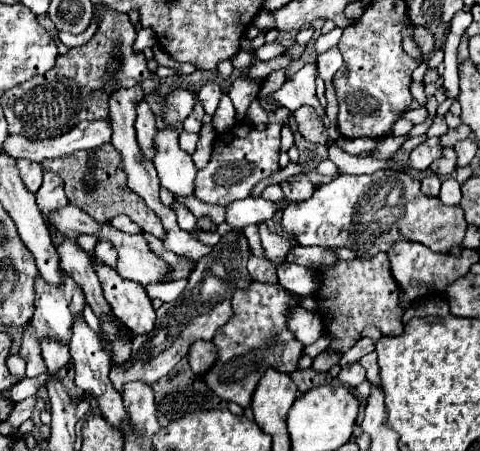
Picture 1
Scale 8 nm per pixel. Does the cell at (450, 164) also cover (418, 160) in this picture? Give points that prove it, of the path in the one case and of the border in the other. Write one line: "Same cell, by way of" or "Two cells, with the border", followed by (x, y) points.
Two cells, with the border (429, 169), (429, 166), (435, 160), (438, 160), (442, 156), (444, 147)

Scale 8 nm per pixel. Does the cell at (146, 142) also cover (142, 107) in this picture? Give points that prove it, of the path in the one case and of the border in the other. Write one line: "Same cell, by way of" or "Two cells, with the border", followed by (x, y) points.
Same cell, by way of (142, 134)

